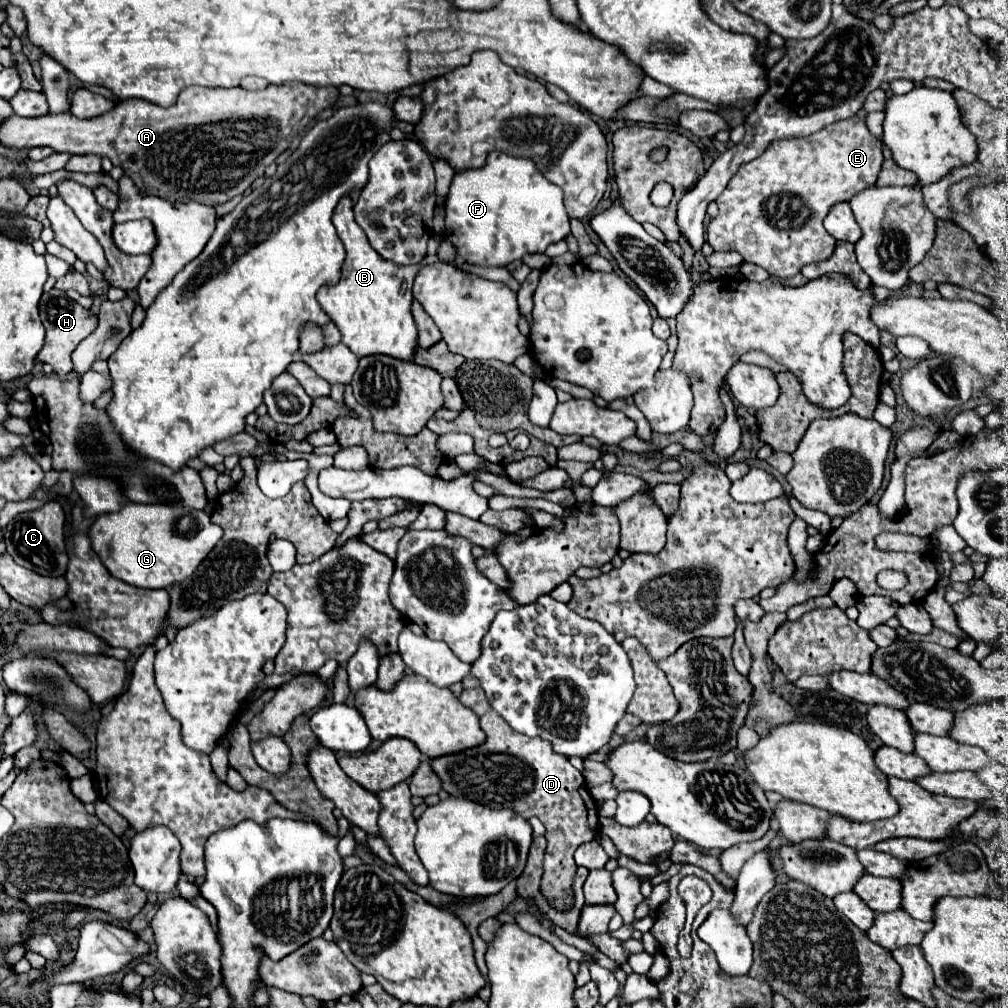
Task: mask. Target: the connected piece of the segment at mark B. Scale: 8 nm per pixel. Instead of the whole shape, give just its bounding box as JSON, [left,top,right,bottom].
[316,196,422,360]

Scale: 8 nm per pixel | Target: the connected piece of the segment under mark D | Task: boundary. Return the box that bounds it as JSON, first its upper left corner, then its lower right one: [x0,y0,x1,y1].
[430,688,598,910]

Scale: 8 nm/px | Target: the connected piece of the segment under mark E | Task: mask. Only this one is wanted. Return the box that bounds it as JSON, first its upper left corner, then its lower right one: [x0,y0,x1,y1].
[702,116,884,278]

